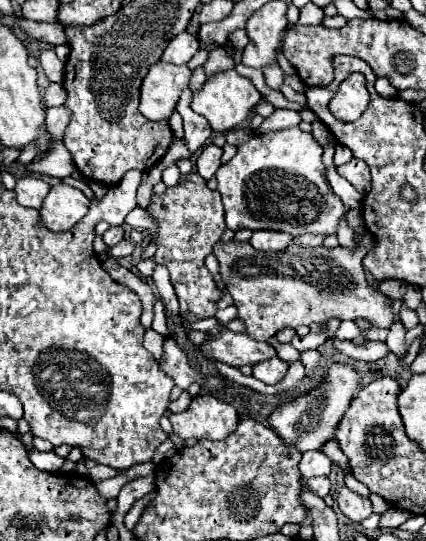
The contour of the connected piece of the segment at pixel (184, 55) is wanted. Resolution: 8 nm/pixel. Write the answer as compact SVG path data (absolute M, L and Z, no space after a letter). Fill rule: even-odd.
M184 31L168 43L162 55L162 61L172 63L172 65L186 65L196 55L196 51L198 51L198 39Z

